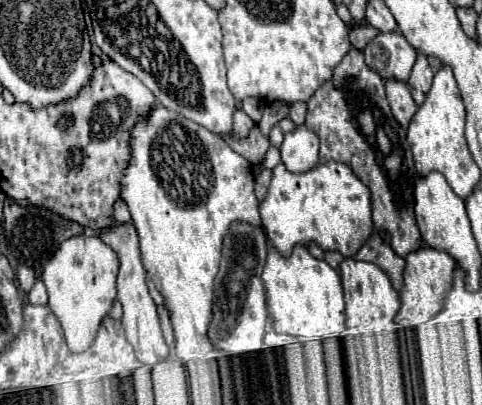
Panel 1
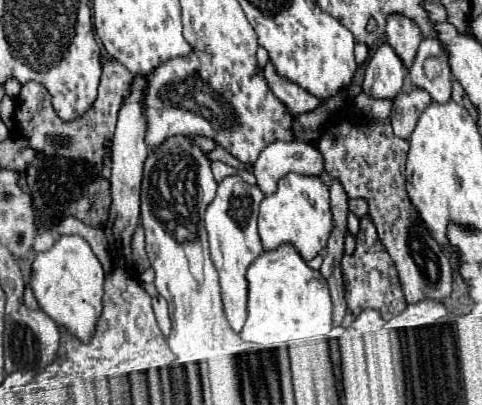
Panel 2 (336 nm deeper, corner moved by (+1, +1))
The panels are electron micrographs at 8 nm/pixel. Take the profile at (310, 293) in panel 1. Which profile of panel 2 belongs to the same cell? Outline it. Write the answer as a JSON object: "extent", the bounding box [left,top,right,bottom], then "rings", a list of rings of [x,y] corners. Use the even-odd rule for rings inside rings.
{"extent":[239,245,333,345],"rings":[[[281,245],[259,255],[247,269],[247,321],[239,333],[243,341],[277,345],[293,339],[325,337],[333,329],[331,297],[323,275],[301,259],[293,245]]]}

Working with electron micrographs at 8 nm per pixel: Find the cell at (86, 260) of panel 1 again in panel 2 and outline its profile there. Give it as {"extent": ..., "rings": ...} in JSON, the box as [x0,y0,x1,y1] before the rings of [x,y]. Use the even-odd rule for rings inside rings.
{"extent":[31,235,105,343],"rings":[[[63,235],[57,243],[45,251],[37,253],[31,269],[31,289],[39,307],[69,333],[87,343],[95,331],[95,323],[101,315],[105,271],[91,251],[89,243],[79,235]]]}

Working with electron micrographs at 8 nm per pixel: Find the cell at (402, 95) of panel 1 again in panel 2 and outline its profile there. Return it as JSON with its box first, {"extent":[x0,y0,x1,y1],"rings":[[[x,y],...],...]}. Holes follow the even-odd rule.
{"extent":[391,87,431,139],"rings":[[[415,87],[409,91],[403,91],[395,97],[395,105],[393,105],[393,113],[391,113],[391,125],[397,137],[401,139],[409,139],[409,135],[413,133],[419,115],[423,113],[425,107],[431,105],[431,97],[427,91]]]}

